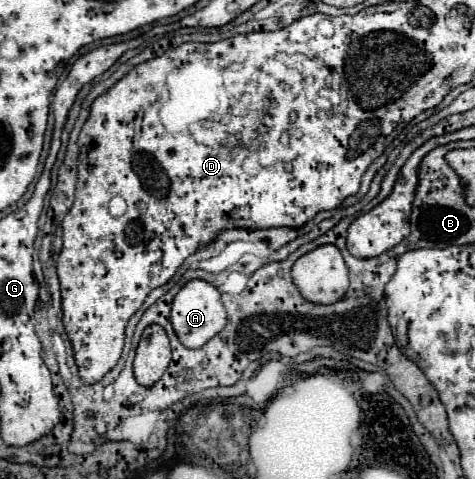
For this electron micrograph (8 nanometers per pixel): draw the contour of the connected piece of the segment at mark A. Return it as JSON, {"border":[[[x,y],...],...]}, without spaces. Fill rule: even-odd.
{"border":[[[193,279],[189,281],[173,299],[171,307],[171,325],[179,341],[189,349],[199,349],[205,345],[211,337],[215,337],[227,323],[227,313],[221,303],[221,293],[217,287],[213,287],[207,281]]]}

